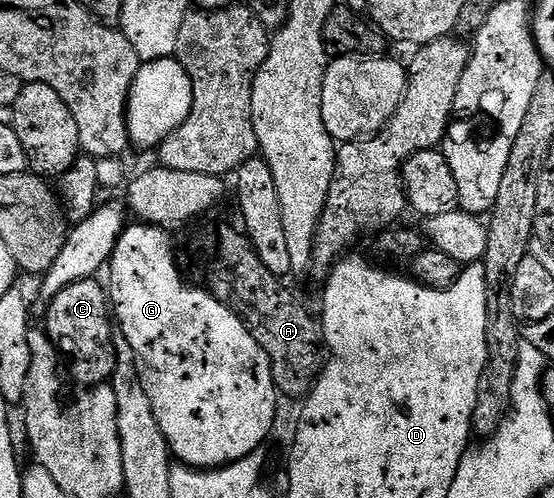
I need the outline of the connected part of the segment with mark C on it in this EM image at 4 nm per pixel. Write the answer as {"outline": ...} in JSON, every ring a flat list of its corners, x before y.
{"outline":[[93,278,74,282,46,304,48,338,62,357,63,363,72,367,71,379,80,386,107,385,116,372,114,313,110,307,110,293,98,281,99,279]]}

